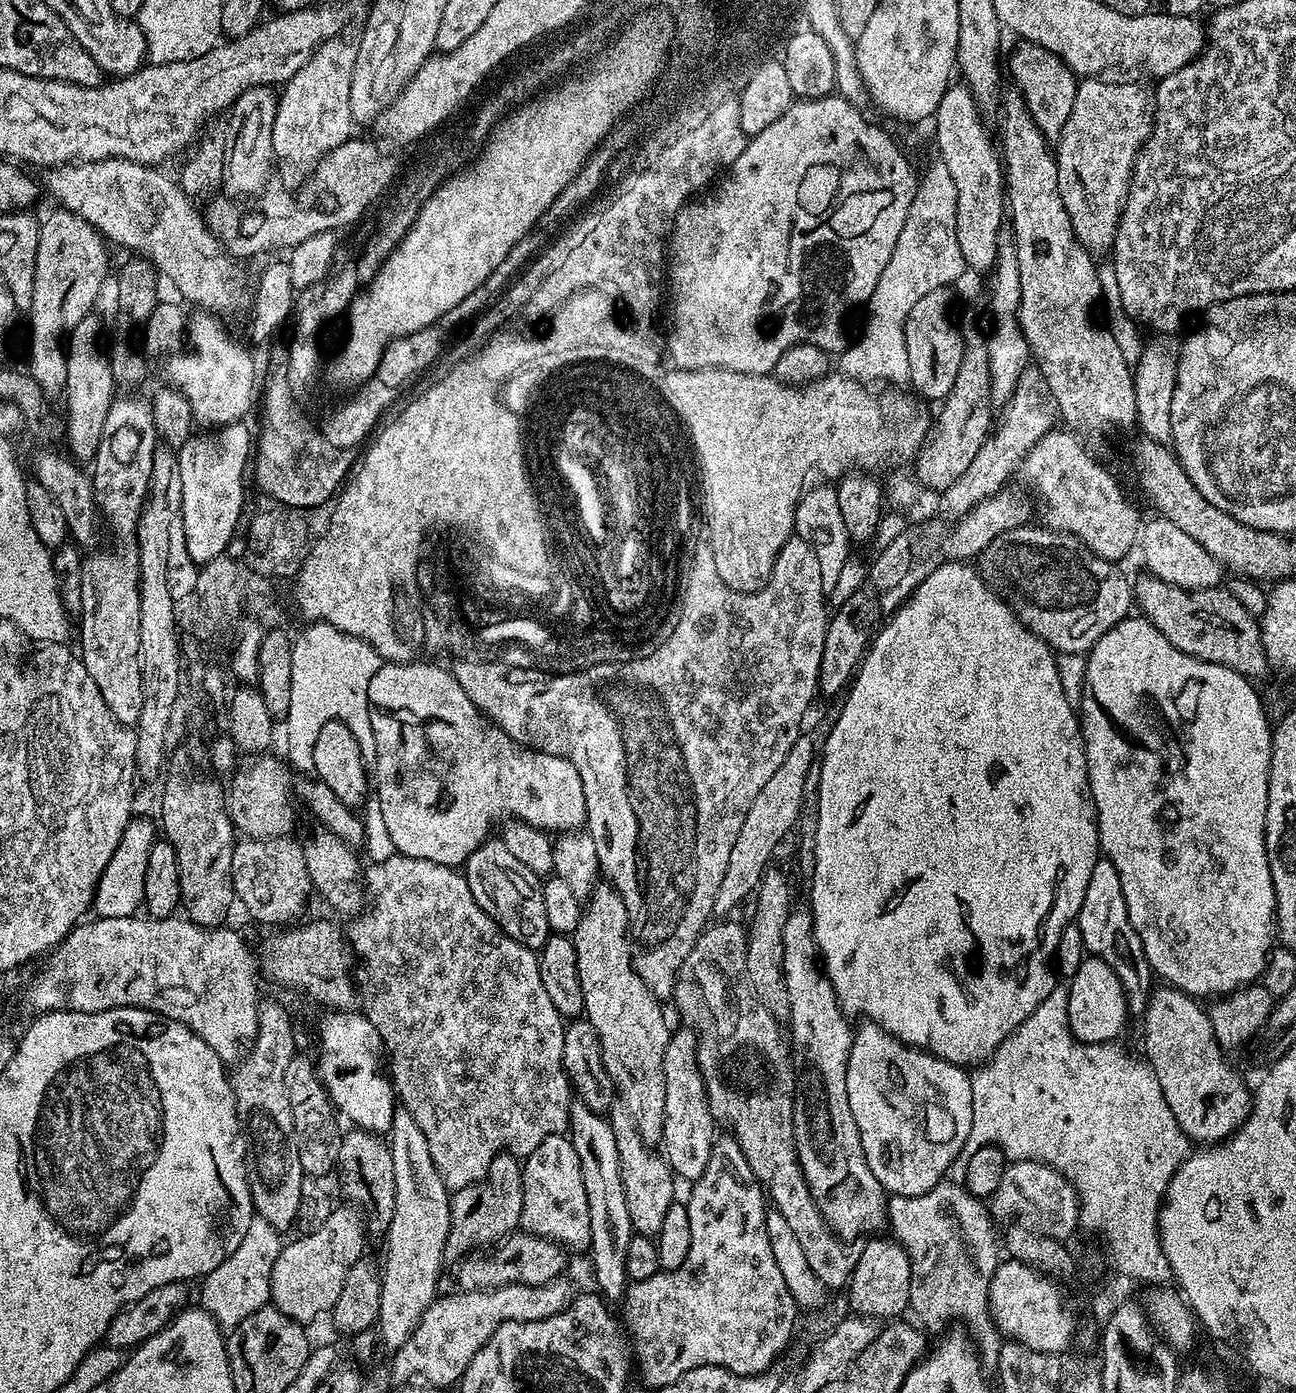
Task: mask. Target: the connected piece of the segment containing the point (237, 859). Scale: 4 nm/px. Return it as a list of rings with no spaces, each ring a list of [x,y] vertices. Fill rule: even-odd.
[[[291,835],[275,836],[265,840],[244,838],[234,850],[232,863],[232,885],[236,900],[256,920],[272,926],[288,926],[304,912],[308,895],[313,895],[310,871],[304,857],[304,845],[300,840],[292,840]]]

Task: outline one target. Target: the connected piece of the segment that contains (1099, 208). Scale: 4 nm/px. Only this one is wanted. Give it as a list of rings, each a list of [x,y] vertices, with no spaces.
[[[1084,78],[1077,83],[1074,106],[1070,106],[1070,116],[1062,126],[1054,144],[1056,169],[1058,170],[1058,194],[1062,196],[1062,206],[1070,216],[1070,226],[1078,242],[1100,258],[1104,251],[1111,249],[1116,242],[1116,231],[1120,225],[1120,214],[1124,200],[1128,196],[1128,185],[1132,182],[1132,167],[1136,156],[1152,133],[1153,101],[1136,84],[1104,84],[1100,78]]]

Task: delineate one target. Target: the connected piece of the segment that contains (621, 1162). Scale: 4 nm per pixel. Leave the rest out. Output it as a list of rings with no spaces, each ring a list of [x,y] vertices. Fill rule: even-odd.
[[[617,1102],[612,1105],[610,1119],[614,1138],[618,1141],[618,1166],[622,1170],[622,1187],[626,1190],[626,1206],[630,1209],[633,1233],[655,1237],[656,1233],[662,1230],[666,1214],[677,1199],[677,1177],[663,1155],[644,1141],[624,1103]]]

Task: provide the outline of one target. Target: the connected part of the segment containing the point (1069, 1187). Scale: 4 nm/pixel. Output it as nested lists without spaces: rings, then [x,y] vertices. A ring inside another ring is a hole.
[[[1013,1160],[1005,1167],[1004,1173],[1002,1174],[1002,1183],[998,1185],[998,1190],[990,1198],[990,1216],[993,1221],[999,1222],[999,1220],[1012,1220],[1008,1222],[1023,1222],[1027,1227],[1042,1233],[1043,1236],[1049,1236],[1055,1240],[1062,1240],[1065,1242],[1071,1241],[1071,1236],[1078,1232],[1080,1228],[1080,1199],[1076,1197],[1076,1191],[1074,1186],[1069,1180],[1065,1178],[1058,1170],[1054,1170],[1050,1166],[1045,1164],[1039,1164],[1033,1160]]]

